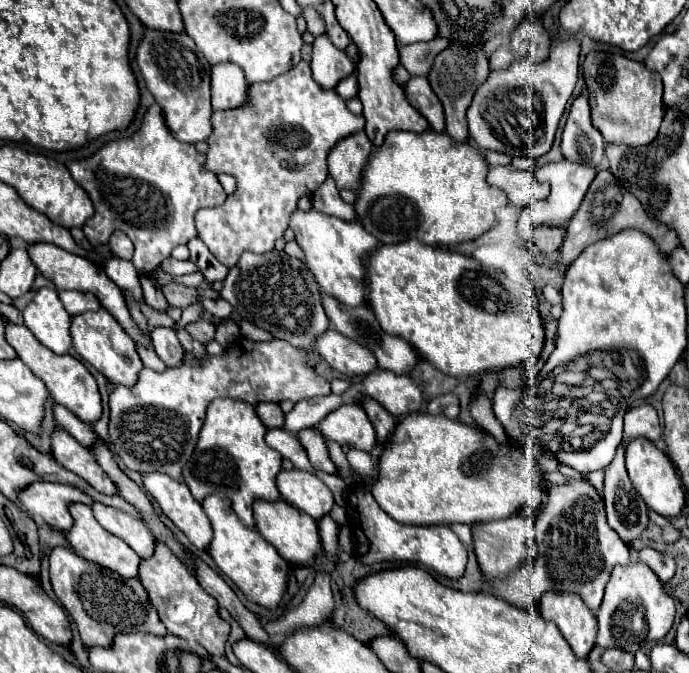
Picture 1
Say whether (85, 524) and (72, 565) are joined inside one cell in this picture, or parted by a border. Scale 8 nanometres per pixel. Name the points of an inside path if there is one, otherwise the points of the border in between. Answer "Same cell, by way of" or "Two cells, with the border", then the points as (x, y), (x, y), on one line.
Two cells, with the border (68, 546), (80, 558), (88, 562), (94, 562), (94, 564), (98, 564), (98, 566), (107, 568), (112, 572), (117, 572), (120, 576), (126, 578)

